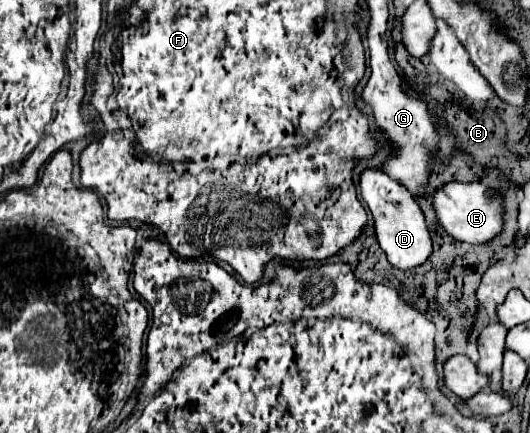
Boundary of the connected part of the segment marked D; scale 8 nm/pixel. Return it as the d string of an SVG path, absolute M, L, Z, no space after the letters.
M367 168L361 172L359 188L363 200L367 202L373 214L375 236L379 240L379 246L387 254L389 262L399 270L411 270L423 264L431 254L431 236L423 212L415 198L411 198L411 194L407 192L407 188L377 168Z

